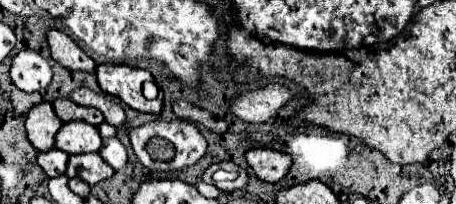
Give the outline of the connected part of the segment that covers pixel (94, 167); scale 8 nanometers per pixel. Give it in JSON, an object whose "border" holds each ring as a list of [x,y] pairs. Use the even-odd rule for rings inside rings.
{"border":[[[81,153],[69,155],[67,177],[79,177],[89,185],[95,185],[103,179],[109,179],[115,171],[101,159],[99,153]]]}

